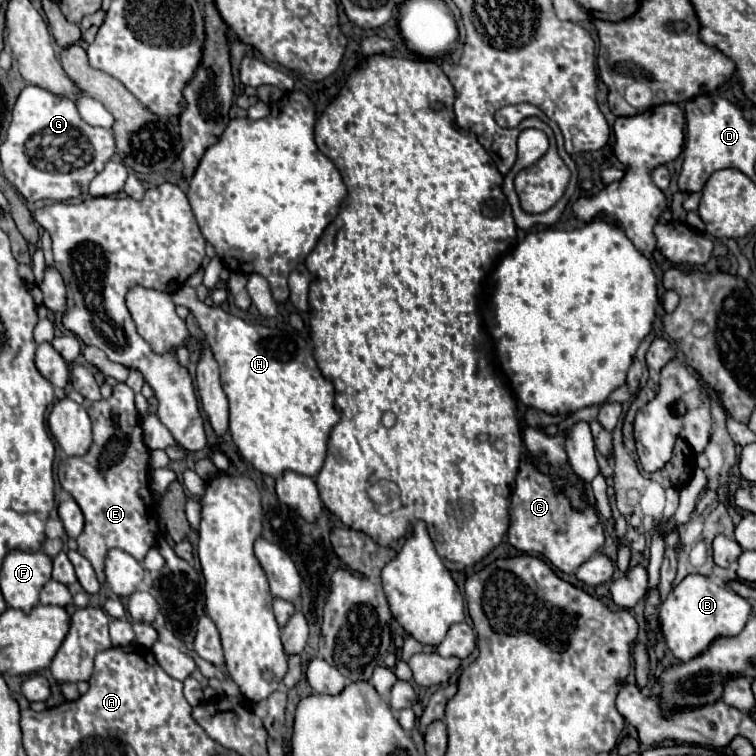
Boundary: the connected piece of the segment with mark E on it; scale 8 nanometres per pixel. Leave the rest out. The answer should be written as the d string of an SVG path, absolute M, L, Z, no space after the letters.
M117 383L113 387L113 393L109 399L99 399L95 403L85 401L83 407L93 423L93 445L83 457L67 457L59 463L57 475L61 481L61 487L71 493L71 497L77 501L85 515L85 529L77 537L79 553L91 561L91 565L97 571L99 583L105 583L103 573L103 559L109 549L117 547L133 555L137 561L143 561L147 551L155 545L157 533L159 533L159 521L153 515L153 495L149 491L149 469L151 469L151 451L147 449L143 441L143 429L139 421L139 411L135 407L133 391L125 383Z

